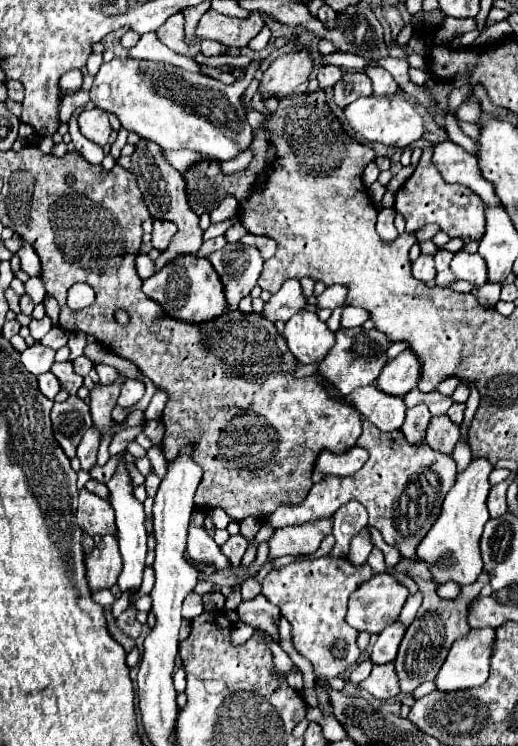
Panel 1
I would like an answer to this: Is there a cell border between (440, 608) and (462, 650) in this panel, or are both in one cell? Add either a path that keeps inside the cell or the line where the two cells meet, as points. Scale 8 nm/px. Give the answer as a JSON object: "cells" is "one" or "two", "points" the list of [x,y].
{"cells":"two","points":[[434,681],[449,654],[449,649],[455,644],[455,641],[466,637],[472,628]]}

